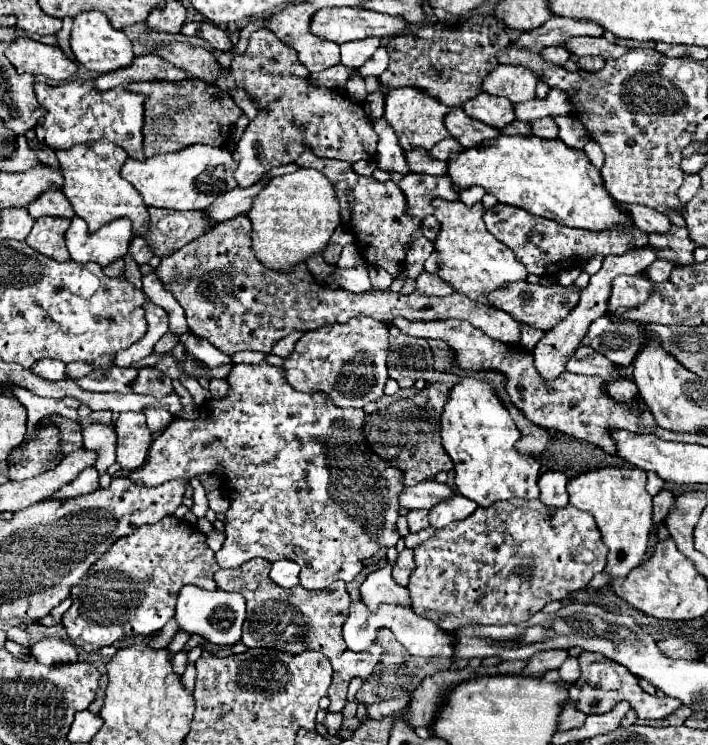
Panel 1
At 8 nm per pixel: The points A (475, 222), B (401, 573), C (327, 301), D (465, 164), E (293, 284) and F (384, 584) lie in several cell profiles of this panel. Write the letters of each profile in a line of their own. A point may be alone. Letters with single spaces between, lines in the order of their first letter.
A
B
C E
D
F

